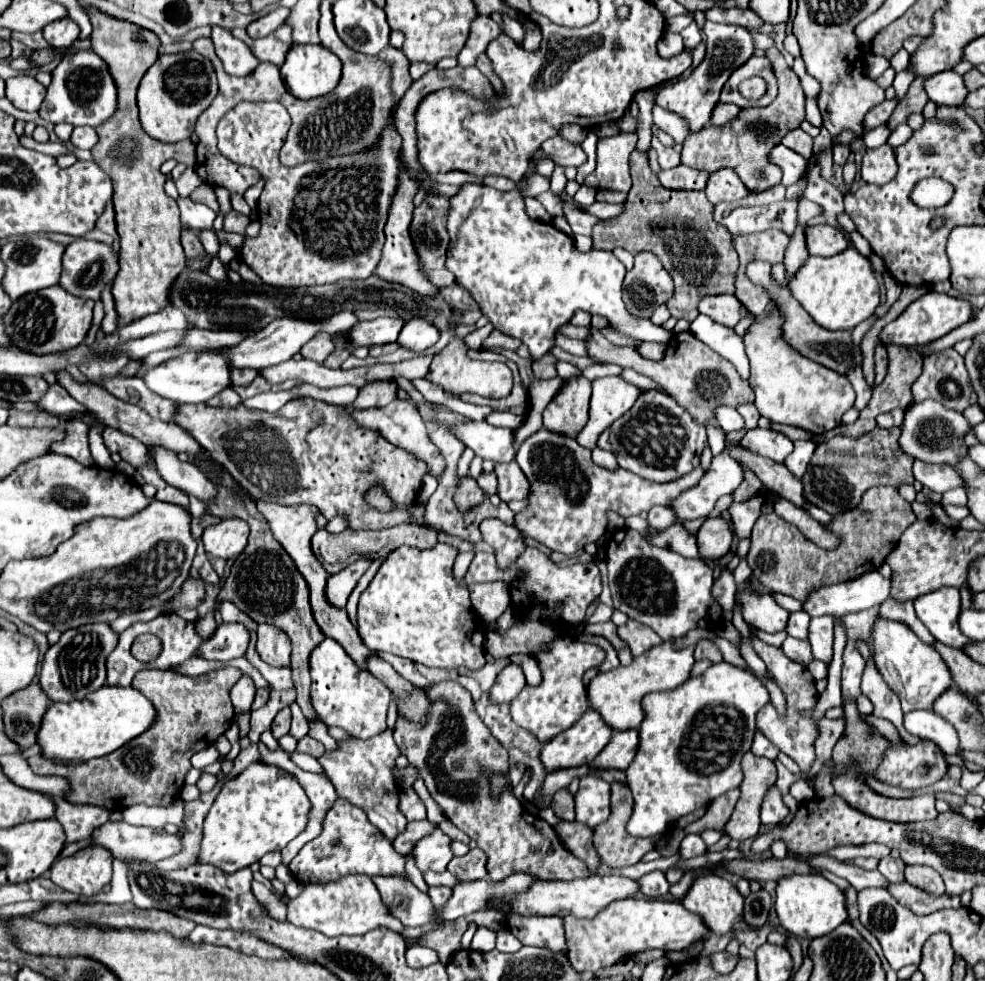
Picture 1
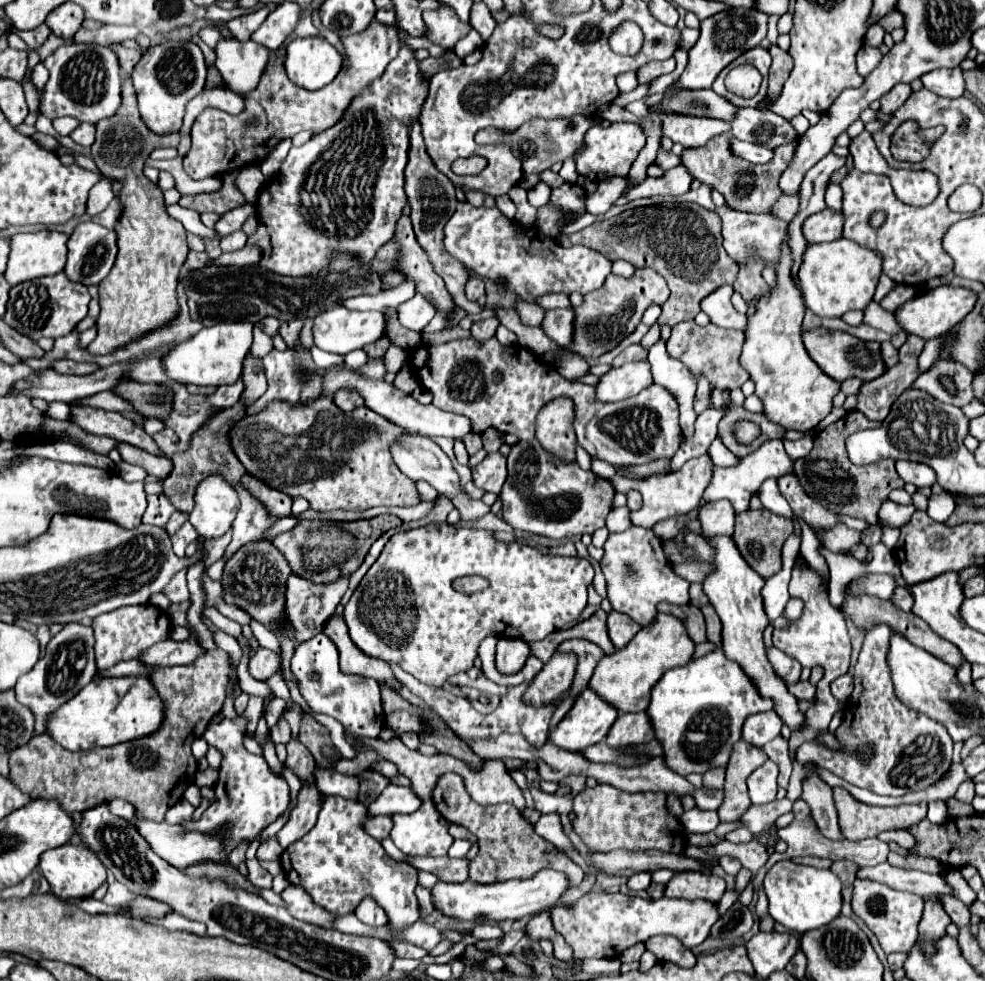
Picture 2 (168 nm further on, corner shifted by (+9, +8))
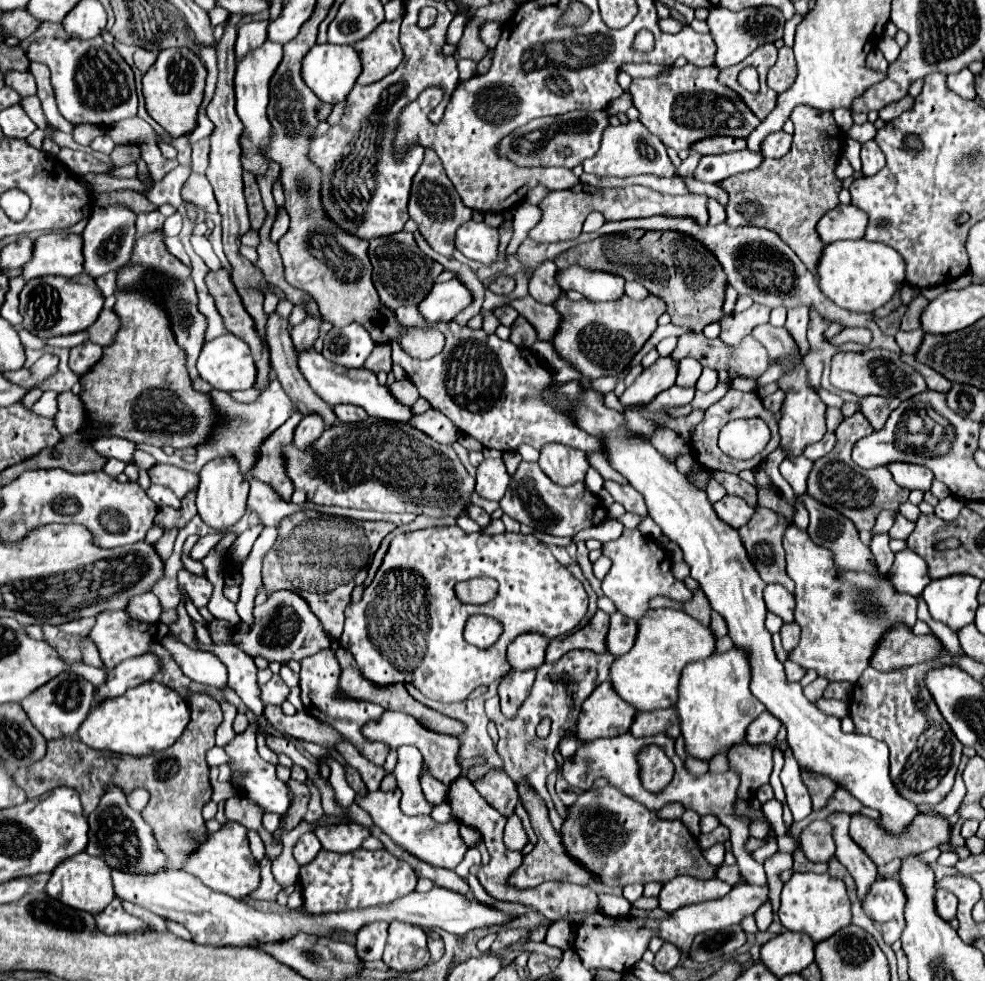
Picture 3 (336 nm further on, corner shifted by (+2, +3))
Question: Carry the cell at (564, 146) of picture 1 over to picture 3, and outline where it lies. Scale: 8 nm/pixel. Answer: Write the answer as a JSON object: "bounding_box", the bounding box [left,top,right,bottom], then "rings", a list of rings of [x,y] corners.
{"bounding_box":[496,110,608,168],"rings":[[[576,110],[568,112],[562,116],[544,116],[530,120],[522,128],[514,130],[512,134],[504,136],[496,150],[498,154],[506,156],[512,160],[516,166],[522,168],[532,168],[532,166],[564,166],[564,168],[574,168],[582,160],[594,156],[600,146],[602,132],[608,126],[608,114],[606,112],[586,112],[586,110]]]}

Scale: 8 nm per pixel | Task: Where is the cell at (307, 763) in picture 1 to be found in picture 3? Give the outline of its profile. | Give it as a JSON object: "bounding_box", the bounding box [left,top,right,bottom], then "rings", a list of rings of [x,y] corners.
{"bounding_box":[356,788,468,870],"rings":[[[396,788],[394,792],[364,792],[364,794],[356,794],[356,804],[366,810],[374,824],[398,846],[402,846],[402,850],[410,852],[412,856],[416,856],[418,860],[430,864],[430,866],[438,866],[438,868],[448,868],[454,870],[460,860],[464,858],[468,846],[464,844],[462,836],[460,836],[460,824],[456,820],[450,822],[436,822],[432,816],[406,816],[400,810],[400,790]]]}

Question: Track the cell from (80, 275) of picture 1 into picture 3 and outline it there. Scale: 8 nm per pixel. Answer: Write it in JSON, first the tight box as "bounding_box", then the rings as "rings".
{"bounding_box":[82,206,136,278],"rings":[[[104,206],[94,208],[94,214],[90,214],[88,226],[82,232],[84,238],[84,272],[90,278],[104,276],[108,272],[122,270],[132,254],[134,240],[136,240],[136,228],[134,228],[136,214],[128,210],[126,206]]]}

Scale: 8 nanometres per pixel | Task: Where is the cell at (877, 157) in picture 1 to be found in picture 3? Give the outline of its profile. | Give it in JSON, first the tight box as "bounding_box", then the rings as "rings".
{"bounding_box":[862,140,886,176],"rings":[[[874,140],[862,144],[862,174],[872,176],[886,166],[886,156]]]}

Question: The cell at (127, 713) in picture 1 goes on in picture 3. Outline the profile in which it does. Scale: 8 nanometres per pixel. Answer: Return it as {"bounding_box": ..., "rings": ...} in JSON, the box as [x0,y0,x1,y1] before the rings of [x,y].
{"bounding_box":[78,680,190,756],"rings":[[[150,680],[142,686],[126,690],[126,694],[118,698],[106,698],[92,706],[86,720],[78,728],[78,740],[94,750],[144,756],[172,746],[188,722],[190,710],[182,696],[178,696],[168,686]]]}

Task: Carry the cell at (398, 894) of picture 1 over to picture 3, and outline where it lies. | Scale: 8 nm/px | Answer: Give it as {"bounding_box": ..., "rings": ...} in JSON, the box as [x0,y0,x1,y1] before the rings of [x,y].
{"bounding_box":[356,922,386,960],"rings":[[[370,922],[358,930],[356,950],[362,954],[362,960],[380,960],[386,944],[386,922]]]}

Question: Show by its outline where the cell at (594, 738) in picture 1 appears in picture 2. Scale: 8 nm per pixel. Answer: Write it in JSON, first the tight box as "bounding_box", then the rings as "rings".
{"bounding_box":[549,687,619,751],"rings":[[[587,687],[565,719],[549,733],[549,739],[567,751],[585,749],[607,737],[617,715],[619,711],[611,703]]]}

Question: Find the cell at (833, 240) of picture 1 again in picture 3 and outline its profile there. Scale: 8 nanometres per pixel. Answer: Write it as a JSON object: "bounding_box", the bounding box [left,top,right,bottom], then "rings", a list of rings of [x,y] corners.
{"bounding_box":[816,204,868,244],"rings":[[[838,204],[834,210],[826,212],[816,224],[816,232],[824,244],[836,240],[856,240],[862,238],[868,218],[862,210],[848,204]]]}

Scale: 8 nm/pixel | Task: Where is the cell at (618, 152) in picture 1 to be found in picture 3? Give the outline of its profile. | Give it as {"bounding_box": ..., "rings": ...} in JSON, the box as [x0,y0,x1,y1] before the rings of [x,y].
{"bounding_box":[582,120,676,178],"rings":[[[638,120],[628,122],[628,124],[620,124],[620,126],[608,126],[602,134],[602,142],[600,142],[600,150],[594,158],[588,158],[586,162],[582,162],[584,172],[588,174],[596,174],[596,176],[616,176],[616,178],[628,178],[628,176],[636,176],[636,174],[656,174],[656,176],[674,176],[676,168],[672,166],[668,154],[666,154],[666,146],[654,138],[654,134],[650,134]]]}

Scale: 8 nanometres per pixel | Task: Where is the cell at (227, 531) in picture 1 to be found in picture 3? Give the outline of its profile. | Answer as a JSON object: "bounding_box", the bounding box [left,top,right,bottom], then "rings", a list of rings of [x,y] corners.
{"bounding_box":[196,458,248,532],"rings":[[[232,458],[212,460],[200,472],[200,486],[196,496],[198,514],[216,532],[226,532],[232,528],[246,512],[246,498],[248,498],[248,480],[238,472],[238,464]]]}

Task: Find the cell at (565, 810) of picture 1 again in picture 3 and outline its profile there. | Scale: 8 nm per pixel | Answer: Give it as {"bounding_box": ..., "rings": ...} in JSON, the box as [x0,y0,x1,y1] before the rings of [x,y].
{"bounding_box":[504,814,528,850],"rings":[[[518,814],[508,818],[508,824],[504,828],[504,844],[510,850],[522,850],[528,844],[528,834],[522,826],[522,820],[518,818]]]}

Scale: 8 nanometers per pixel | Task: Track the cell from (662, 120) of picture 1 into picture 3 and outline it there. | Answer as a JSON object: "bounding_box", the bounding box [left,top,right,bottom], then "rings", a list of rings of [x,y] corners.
{"bounding_box":[690,136,746,156],"rings":[[[714,136],[714,138],[702,138],[690,146],[690,150],[706,156],[706,154],[722,154],[722,152],[736,152],[744,150],[746,142],[742,138],[730,138],[730,136]]]}

